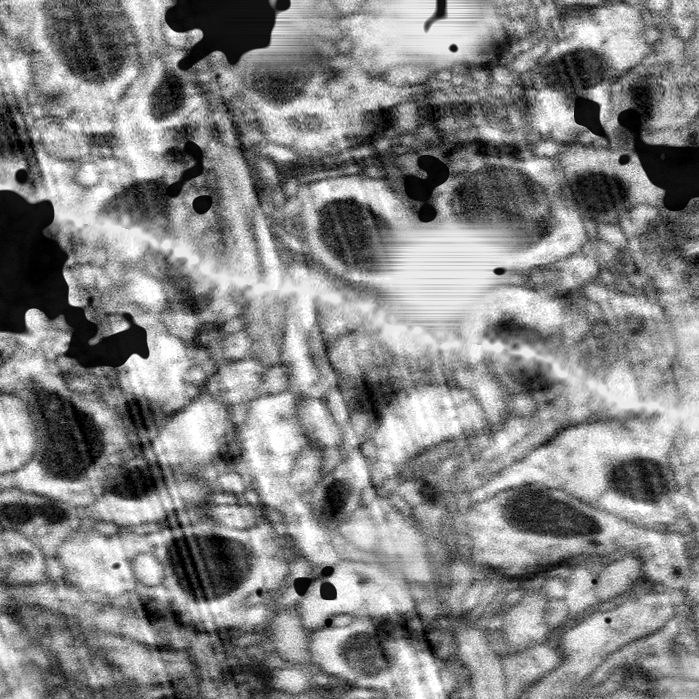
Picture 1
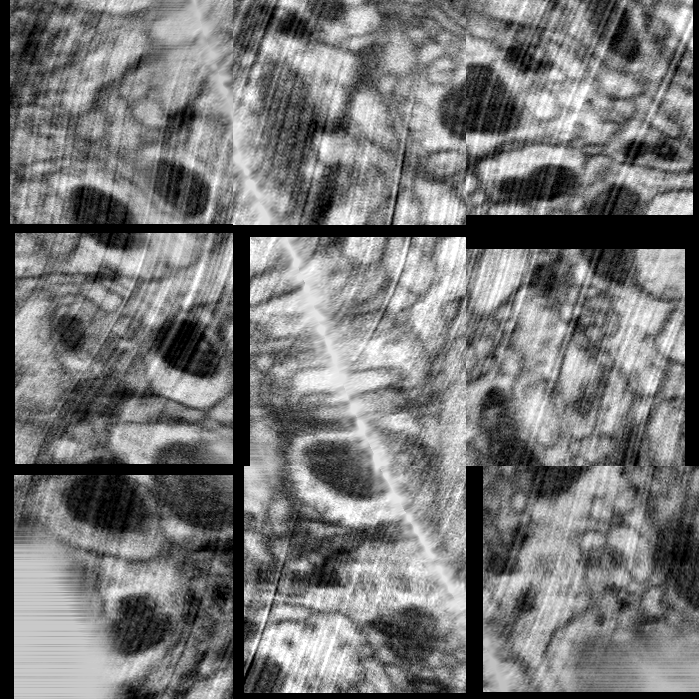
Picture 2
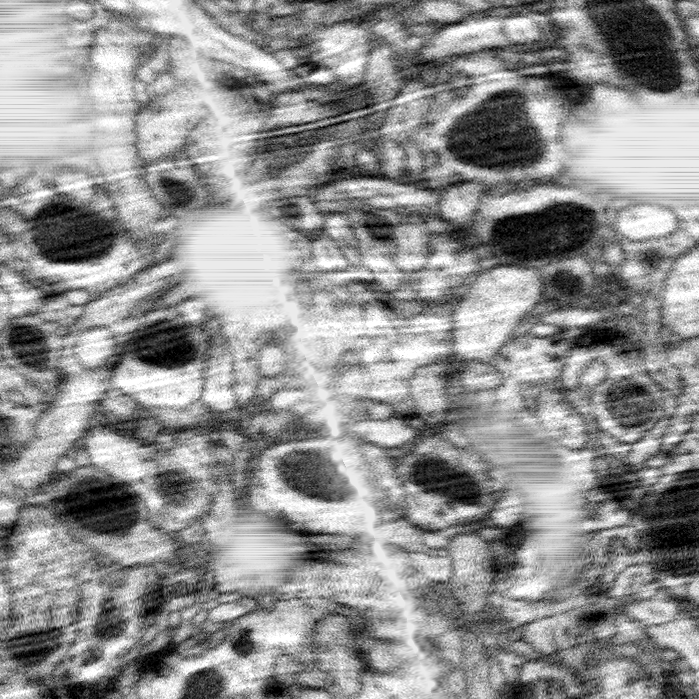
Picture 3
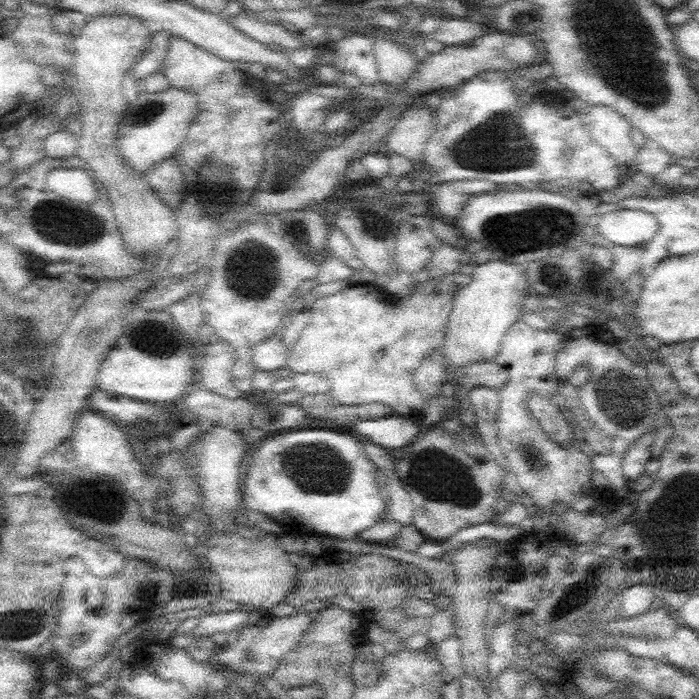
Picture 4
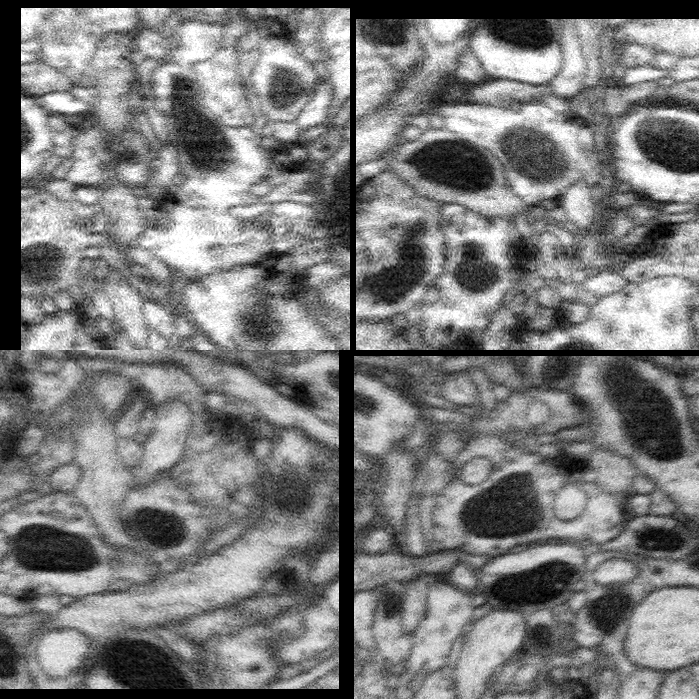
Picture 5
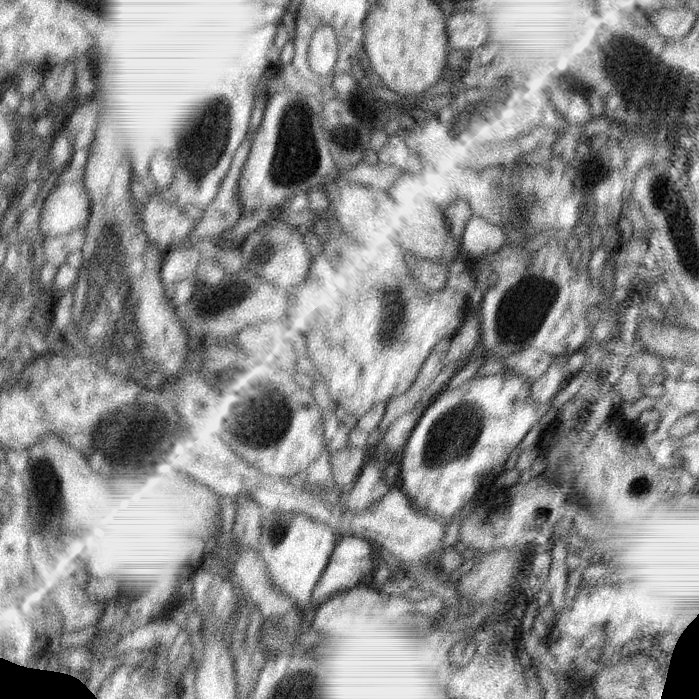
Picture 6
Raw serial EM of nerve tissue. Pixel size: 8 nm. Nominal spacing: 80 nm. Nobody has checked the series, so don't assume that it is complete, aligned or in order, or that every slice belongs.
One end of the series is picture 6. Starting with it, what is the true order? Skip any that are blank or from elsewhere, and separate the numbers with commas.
6, 4, 3, 5, 2, 1

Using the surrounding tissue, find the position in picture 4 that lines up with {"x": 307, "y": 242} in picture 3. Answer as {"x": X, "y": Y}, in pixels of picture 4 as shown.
{"x": 308, "y": 257}

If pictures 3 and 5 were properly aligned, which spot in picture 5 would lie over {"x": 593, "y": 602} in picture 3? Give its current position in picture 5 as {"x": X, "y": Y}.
{"x": 258, "y": 276}

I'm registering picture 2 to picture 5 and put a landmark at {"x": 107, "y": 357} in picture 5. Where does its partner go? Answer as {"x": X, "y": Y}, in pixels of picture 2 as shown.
{"x": 123, "y": 19}

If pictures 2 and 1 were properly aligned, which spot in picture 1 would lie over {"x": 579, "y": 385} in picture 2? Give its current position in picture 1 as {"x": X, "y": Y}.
{"x": 99, "y": 309}

